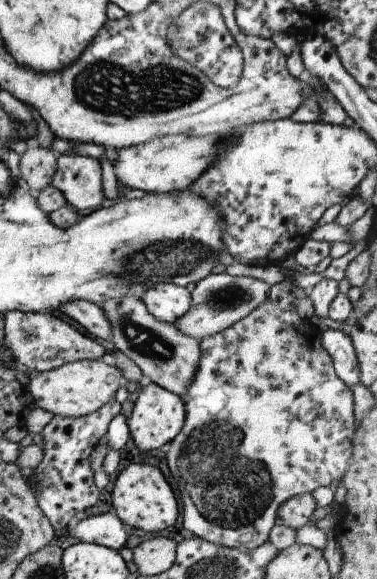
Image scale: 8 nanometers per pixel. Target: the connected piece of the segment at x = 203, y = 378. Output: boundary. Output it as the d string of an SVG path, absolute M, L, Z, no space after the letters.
M284 270L287 272L287 280L282 281L281 283L275 284L269 288L269 293L266 298L252 310L245 317L242 317L238 322L232 324L228 328L224 330L218 331L216 334L212 336L207 336L203 338L199 344L200 356L199 363L196 369L196 372L193 376L193 381L190 383L189 388L187 389L187 394L184 396L185 403L185 417L182 428L178 431L178 434L174 436L174 438L167 444L165 447L166 454L164 458L166 459L167 467L169 468L170 474L174 482L176 483L176 490L178 490L178 494L180 494L180 498L182 500L182 516L183 516L183 527L191 532L194 537L198 537L199 539L208 541L213 545L218 545L219 547L228 547L229 549L238 549L240 552L250 552L254 550L256 547L263 545L268 538L268 533L270 532L270 528L275 524L275 516L276 509L289 498L292 498L296 495L301 495L304 493L310 493L314 488L318 488L318 486L328 486L328 484L332 484L332 482L339 482L341 478L344 476L346 469L349 465L349 458L351 457L351 448L352 448L352 438L354 429L354 415L352 414L352 410L354 410L354 405L352 403L352 393L350 389L345 385L345 382L342 382L342 379L337 377L335 370L333 369L333 364L331 361L331 356L321 347L320 337L321 332L316 326L310 323L308 319L302 319L298 317L298 314L294 312L294 306L292 301L294 297L290 294L290 288L293 287L291 284L291 274L296 273L294 270Z

